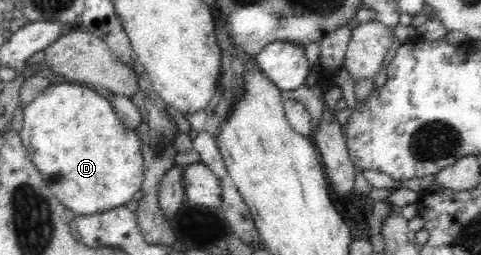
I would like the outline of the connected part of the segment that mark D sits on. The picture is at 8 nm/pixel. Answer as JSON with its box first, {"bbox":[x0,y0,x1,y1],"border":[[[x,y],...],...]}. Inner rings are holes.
{"bbox":[19,80,144,215],"border":[[[64,80],[57,83],[50,83],[43,92],[37,94],[37,96],[23,108],[24,122],[19,132],[23,146],[27,149],[32,164],[43,175],[45,182],[48,183],[48,187],[52,190],[52,193],[66,206],[66,208],[71,209],[76,215],[92,215],[123,206],[130,200],[133,200],[133,194],[140,190],[144,179],[144,160],[141,139],[136,130],[128,129],[121,122],[121,119],[117,117],[116,110],[113,109],[113,105],[111,105],[111,101],[109,101],[108,98],[103,97],[97,93],[96,89],[91,89],[83,83]]]}

